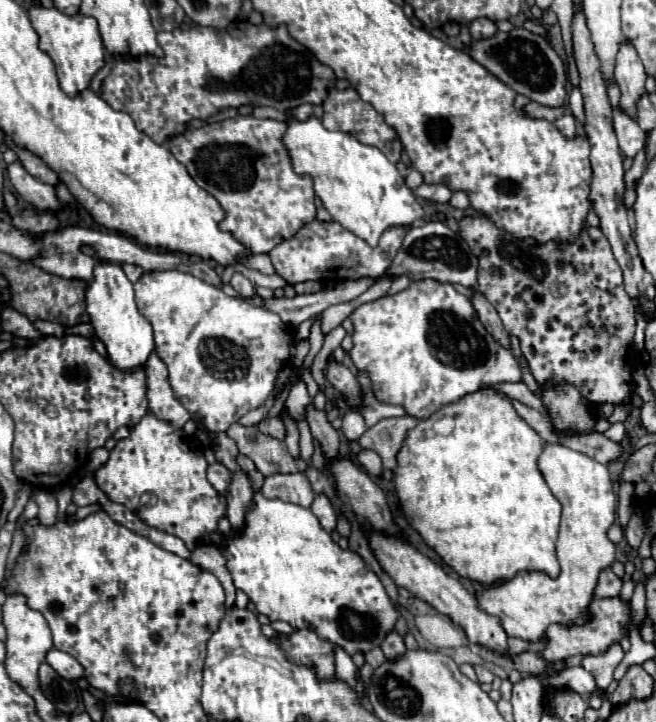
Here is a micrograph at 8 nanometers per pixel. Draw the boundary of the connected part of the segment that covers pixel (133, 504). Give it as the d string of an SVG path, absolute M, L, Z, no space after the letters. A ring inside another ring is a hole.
M147 412L141 418L141 422L131 428L131 434L119 440L117 446L111 450L109 462L95 472L95 482L111 502L123 504L125 508L135 512L145 524L181 538L187 544L187 548L193 550L201 542L203 534L217 530L217 522L225 514L225 498L219 496L217 490L207 482L205 470L207 460L199 448L191 448L189 436L185 432L175 430L167 420L161 420ZM147 492L153 496L153 504L141 504Z

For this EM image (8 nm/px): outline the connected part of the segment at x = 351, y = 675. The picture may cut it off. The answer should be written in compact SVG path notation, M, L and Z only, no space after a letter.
M335 646L335 674L339 680L347 682L349 686L355 686L357 666L353 664L351 656L341 646Z

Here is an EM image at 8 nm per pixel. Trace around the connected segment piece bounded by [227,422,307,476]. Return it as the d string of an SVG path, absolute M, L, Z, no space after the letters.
M239 422L231 424L227 434L235 440L241 454L251 458L257 466L257 470L263 476L271 474L289 474L289 472L305 472L307 462L301 458L293 458L283 440L277 440L273 436L267 436L259 432L257 426L241 426Z

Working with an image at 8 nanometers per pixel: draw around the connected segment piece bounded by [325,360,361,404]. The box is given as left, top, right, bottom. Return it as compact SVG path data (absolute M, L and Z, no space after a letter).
M331 360L325 368L325 378L335 386L335 390L347 394L349 404L359 404L361 402L361 386L359 386L357 378L351 374L351 370L347 366L343 366L341 362Z

